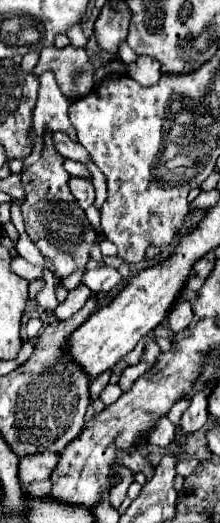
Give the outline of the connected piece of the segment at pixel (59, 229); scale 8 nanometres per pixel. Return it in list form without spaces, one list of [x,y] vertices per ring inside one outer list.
[[[45,132],[39,162],[23,172],[25,204],[21,206],[21,212],[31,242],[41,250],[45,258],[53,262],[61,278],[89,262],[89,250],[97,238],[97,232],[89,224],[85,212],[75,204],[75,198],[69,192],[69,178],[71,174],[63,168],[63,156],[55,150],[51,132]]]

